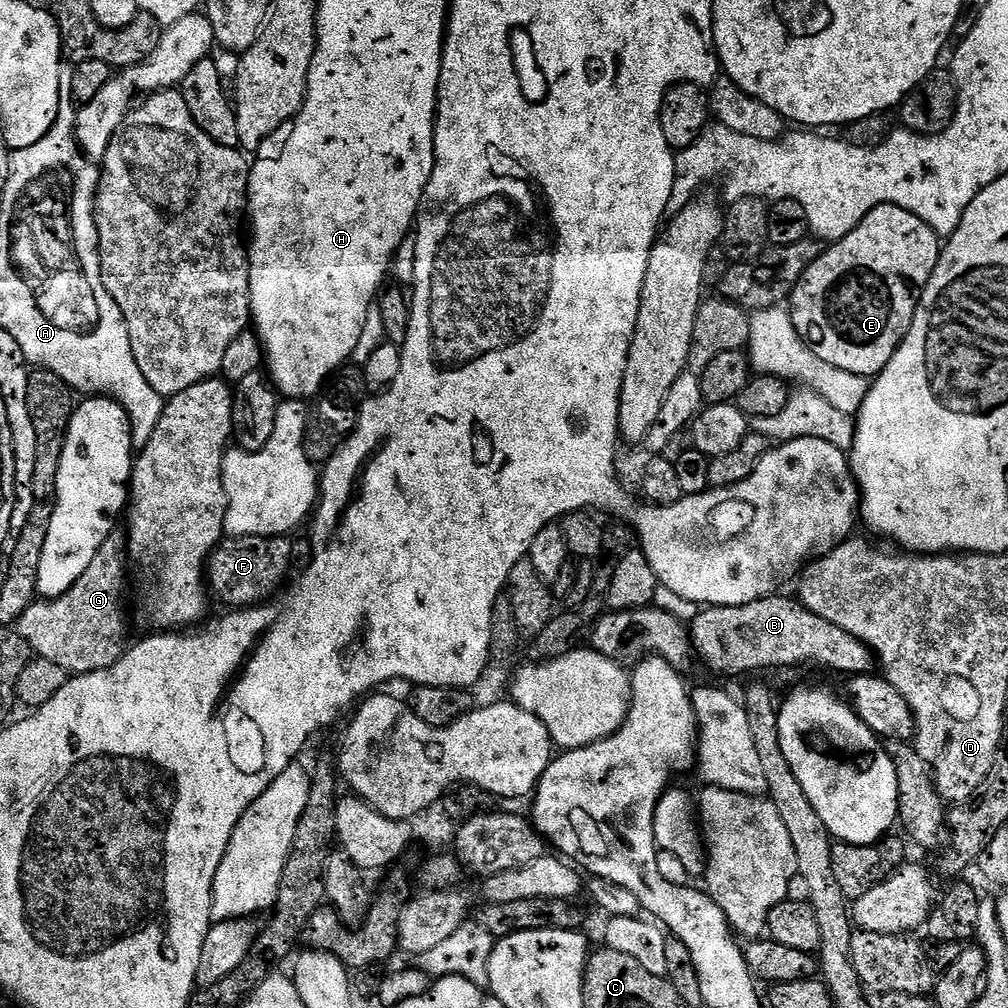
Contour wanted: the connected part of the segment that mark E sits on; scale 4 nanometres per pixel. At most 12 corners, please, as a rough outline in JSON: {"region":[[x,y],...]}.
{"region":[[883,204],[829,243],[790,297],[797,334],[880,375],[941,237]]}

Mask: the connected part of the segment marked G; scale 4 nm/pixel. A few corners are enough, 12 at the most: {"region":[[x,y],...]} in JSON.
{"region":[[114,530],[86,574],[18,622],[69,674],[126,651],[128,537]]}

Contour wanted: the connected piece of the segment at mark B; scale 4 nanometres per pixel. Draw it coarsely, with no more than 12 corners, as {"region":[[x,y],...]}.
{"region":[[799,599],[705,607],[695,659],[723,678],[818,664],[873,671],[854,634]]}

